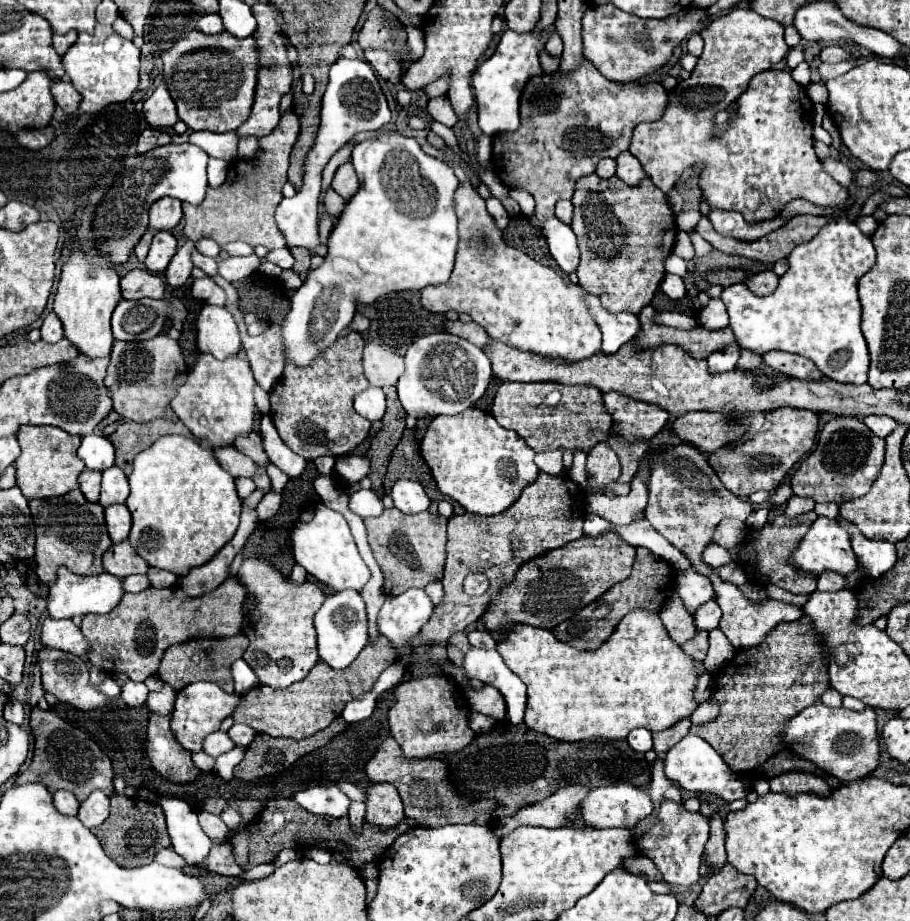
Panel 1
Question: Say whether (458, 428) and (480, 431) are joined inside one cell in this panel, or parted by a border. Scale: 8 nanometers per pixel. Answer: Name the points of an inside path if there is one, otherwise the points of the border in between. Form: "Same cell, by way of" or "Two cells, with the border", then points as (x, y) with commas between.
Same cell, by way of (469, 431)

